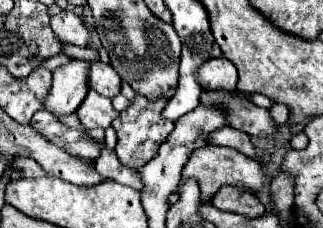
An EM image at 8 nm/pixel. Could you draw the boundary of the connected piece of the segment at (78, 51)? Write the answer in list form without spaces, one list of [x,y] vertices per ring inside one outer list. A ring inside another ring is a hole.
[[[63,45],[61,49],[67,57],[71,59],[85,59],[85,61],[99,61],[99,55],[91,47],[73,47],[73,45]]]

